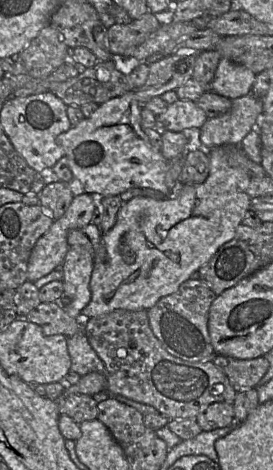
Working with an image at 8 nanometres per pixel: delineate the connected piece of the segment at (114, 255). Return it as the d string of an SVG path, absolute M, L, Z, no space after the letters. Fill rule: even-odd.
M222 147L207 148L206 152L210 170L203 183L182 185L177 181L169 197L164 200L134 197L123 203L114 227L103 233L106 261L94 261L90 279L91 299L82 311L83 319L102 316L116 310L150 309L160 299L177 291L220 247L233 239L237 227L242 224L247 211L251 209L252 198L246 193L251 176L242 169L229 166Z

